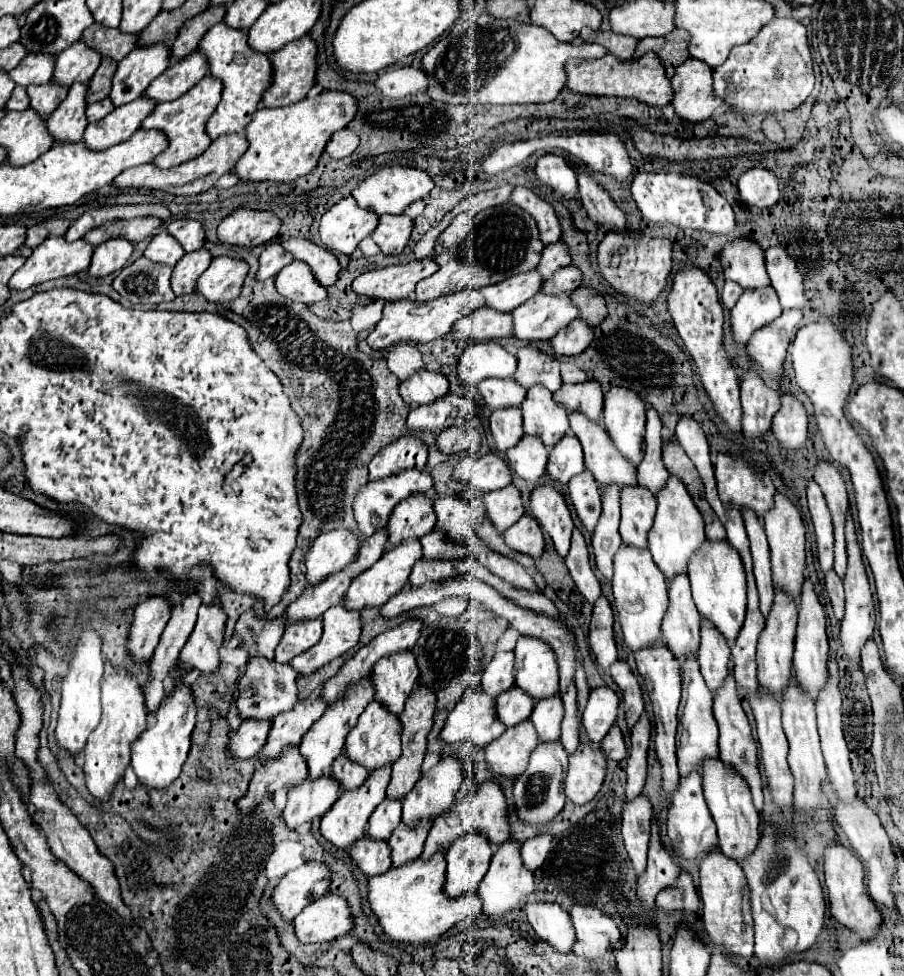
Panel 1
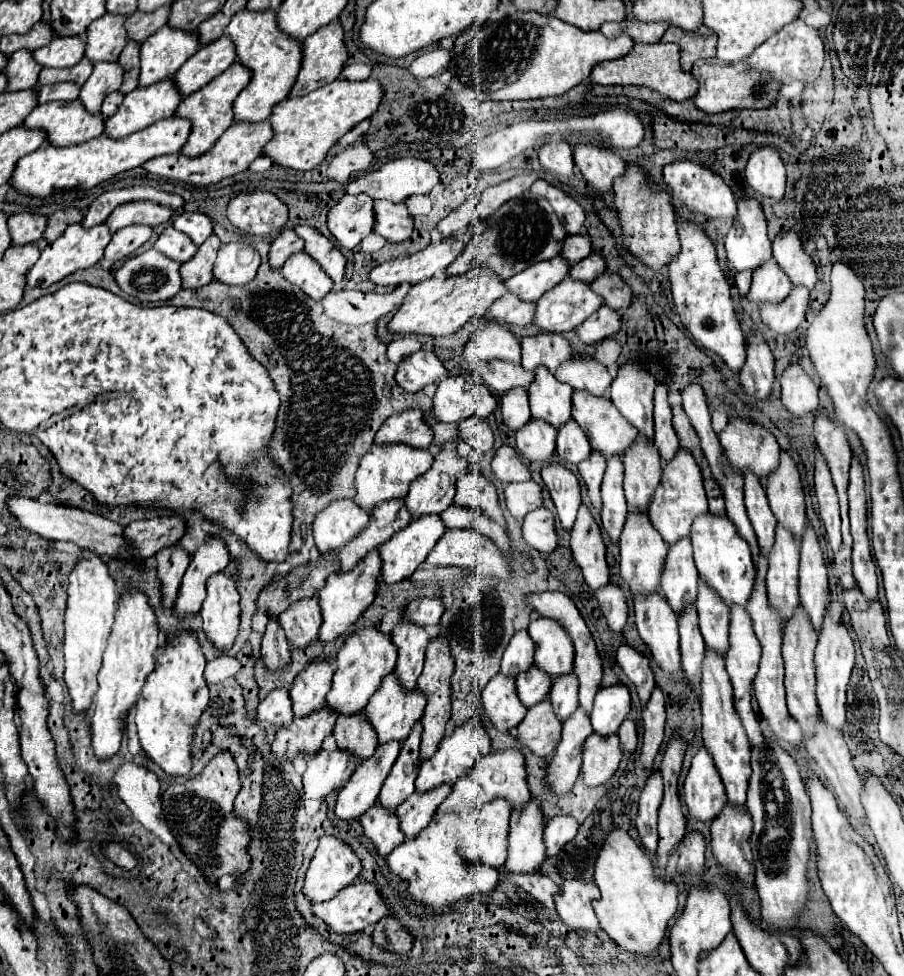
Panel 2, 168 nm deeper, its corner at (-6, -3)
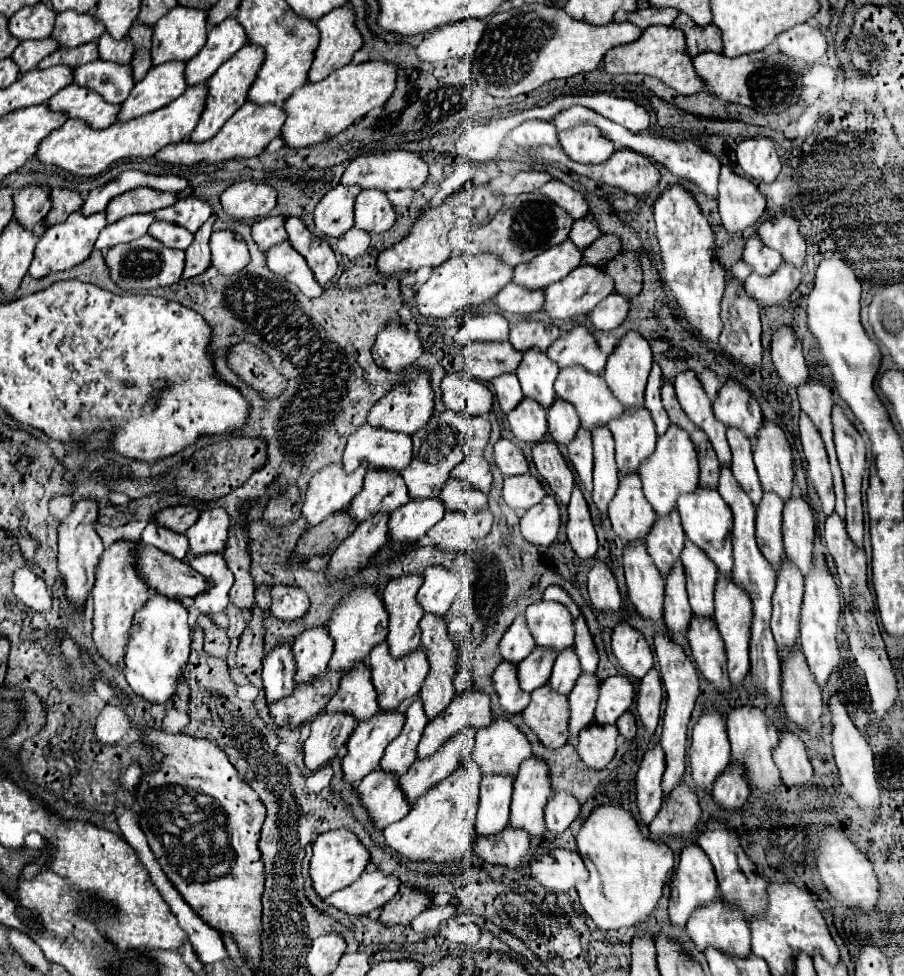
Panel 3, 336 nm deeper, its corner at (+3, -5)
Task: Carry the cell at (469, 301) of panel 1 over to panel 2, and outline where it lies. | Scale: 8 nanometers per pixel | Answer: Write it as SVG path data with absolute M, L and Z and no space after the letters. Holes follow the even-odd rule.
M475 266L475 270L471 270L469 274L459 274L455 278L447 274L435 274L433 278L423 280L409 290L401 308L389 322L389 330L447 336L459 330L471 318L483 316L487 308L505 292L507 292L505 282L493 270L483 270L483 266Z

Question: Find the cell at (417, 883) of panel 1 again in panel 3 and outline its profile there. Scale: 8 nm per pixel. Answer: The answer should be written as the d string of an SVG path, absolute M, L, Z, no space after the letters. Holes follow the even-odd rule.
M470 764L470 770L458 768L450 778L442 780L420 796L414 808L396 824L384 830L386 844L402 858L410 862L434 862L450 868L452 864L460 864L464 858L472 854L474 846L474 820L478 810L478 786L482 780L482 772L478 772L476 764Z

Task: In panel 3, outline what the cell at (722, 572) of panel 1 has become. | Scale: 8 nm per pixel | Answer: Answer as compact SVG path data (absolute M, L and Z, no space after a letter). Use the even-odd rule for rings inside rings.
M696 488L694 492L678 498L678 512L682 518L682 528L686 538L698 546L718 568L718 574L732 574L732 512L730 506L718 496L718 492L706 492L706 488Z

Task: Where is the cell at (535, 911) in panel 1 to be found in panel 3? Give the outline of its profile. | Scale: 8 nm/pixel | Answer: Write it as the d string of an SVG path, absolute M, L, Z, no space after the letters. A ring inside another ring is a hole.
M506 828L498 840L478 840L474 844L476 856L480 856L484 862L490 862L494 866L502 866L508 870L518 870L522 866L522 860L528 852L530 840L522 836L522 832L514 832L514 828Z

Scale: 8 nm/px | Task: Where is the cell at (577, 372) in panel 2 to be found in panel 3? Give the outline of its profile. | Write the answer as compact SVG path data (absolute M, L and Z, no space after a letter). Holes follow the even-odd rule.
M576 326L570 334L558 338L548 348L546 356L556 362L558 368L582 366L592 374L602 374L606 366L606 356L600 352L594 334L584 326Z

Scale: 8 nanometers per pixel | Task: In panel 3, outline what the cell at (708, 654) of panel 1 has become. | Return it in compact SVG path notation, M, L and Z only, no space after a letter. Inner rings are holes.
M688 540L682 550L682 564L694 618L714 618L714 588L718 578L714 564L710 564L710 560L706 560Z

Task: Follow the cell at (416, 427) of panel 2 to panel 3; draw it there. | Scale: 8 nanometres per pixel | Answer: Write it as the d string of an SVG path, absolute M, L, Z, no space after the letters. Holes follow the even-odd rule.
M408 368L404 372L404 382L394 386L394 390L390 390L382 400L378 400L378 404L374 404L374 408L368 414L368 424L372 428L384 428L390 432L402 432L402 434L412 436L418 430L422 430L426 422L430 420L430 416L434 414L432 398L434 396L428 382L428 374L418 372L416 368Z

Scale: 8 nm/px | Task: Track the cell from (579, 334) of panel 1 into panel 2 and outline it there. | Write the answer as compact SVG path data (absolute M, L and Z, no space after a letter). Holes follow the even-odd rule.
M601 306L593 316L589 316L579 328L577 334L585 344L595 344L605 340L621 330L621 314L609 306Z

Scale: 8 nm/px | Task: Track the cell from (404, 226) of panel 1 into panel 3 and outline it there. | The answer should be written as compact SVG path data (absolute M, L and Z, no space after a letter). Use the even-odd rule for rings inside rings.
M362 190L356 206L356 228L366 232L386 232L396 224L396 212L384 192Z

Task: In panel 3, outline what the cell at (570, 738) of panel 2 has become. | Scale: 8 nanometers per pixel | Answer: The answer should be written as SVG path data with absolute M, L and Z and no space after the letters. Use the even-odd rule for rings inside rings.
M580 674L576 686L572 688L570 702L570 720L568 720L568 744L574 742L582 728L588 728L594 718L594 708L598 700L598 678Z

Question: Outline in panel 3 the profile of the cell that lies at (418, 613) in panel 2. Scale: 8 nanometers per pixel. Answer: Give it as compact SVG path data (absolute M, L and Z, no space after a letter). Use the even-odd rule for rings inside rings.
M432 566L424 572L424 584L418 590L418 604L426 614L444 616L460 590L460 578L444 570L442 566Z

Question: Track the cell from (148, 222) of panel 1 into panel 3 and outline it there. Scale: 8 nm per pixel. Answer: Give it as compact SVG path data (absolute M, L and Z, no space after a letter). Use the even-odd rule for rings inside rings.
M136 188L136 190L122 194L122 196L116 196L108 204L108 208L106 208L108 224L114 224L120 218L132 216L132 214L156 212L160 208L168 208L174 202L176 202L174 194L162 194L162 192L152 190L152 188Z

